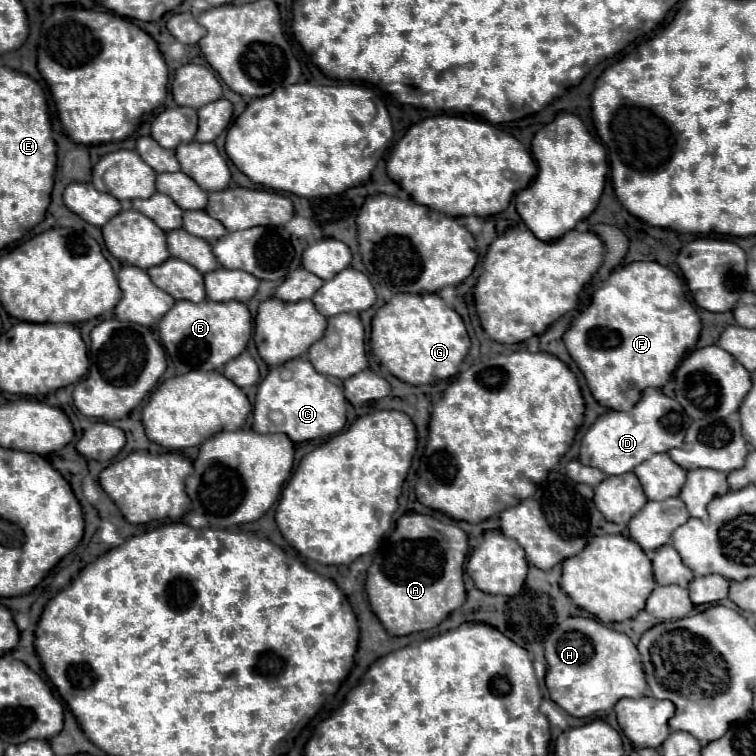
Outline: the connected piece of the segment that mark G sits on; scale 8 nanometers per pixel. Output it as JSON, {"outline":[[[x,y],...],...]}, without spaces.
{"outline":[[[398,293],[374,315],[370,347],[400,381],[422,385],[454,377],[470,349],[470,337],[462,317],[436,293]]]}

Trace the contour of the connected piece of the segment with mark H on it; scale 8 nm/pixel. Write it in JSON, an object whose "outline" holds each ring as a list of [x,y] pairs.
{"outline":[[[570,617],[554,627],[546,639],[546,687],[550,699],[571,716],[585,718],[612,709],[622,697],[642,697],[646,675],[636,645],[628,635],[618,633],[592,617]]]}

